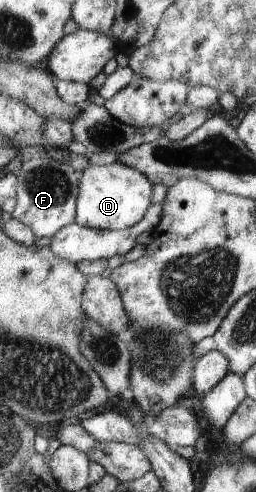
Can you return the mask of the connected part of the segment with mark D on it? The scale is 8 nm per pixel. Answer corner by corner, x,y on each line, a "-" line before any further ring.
88,165
79,186
76,222
93,229
128,230
140,224
152,206
154,182
146,173
130,165

